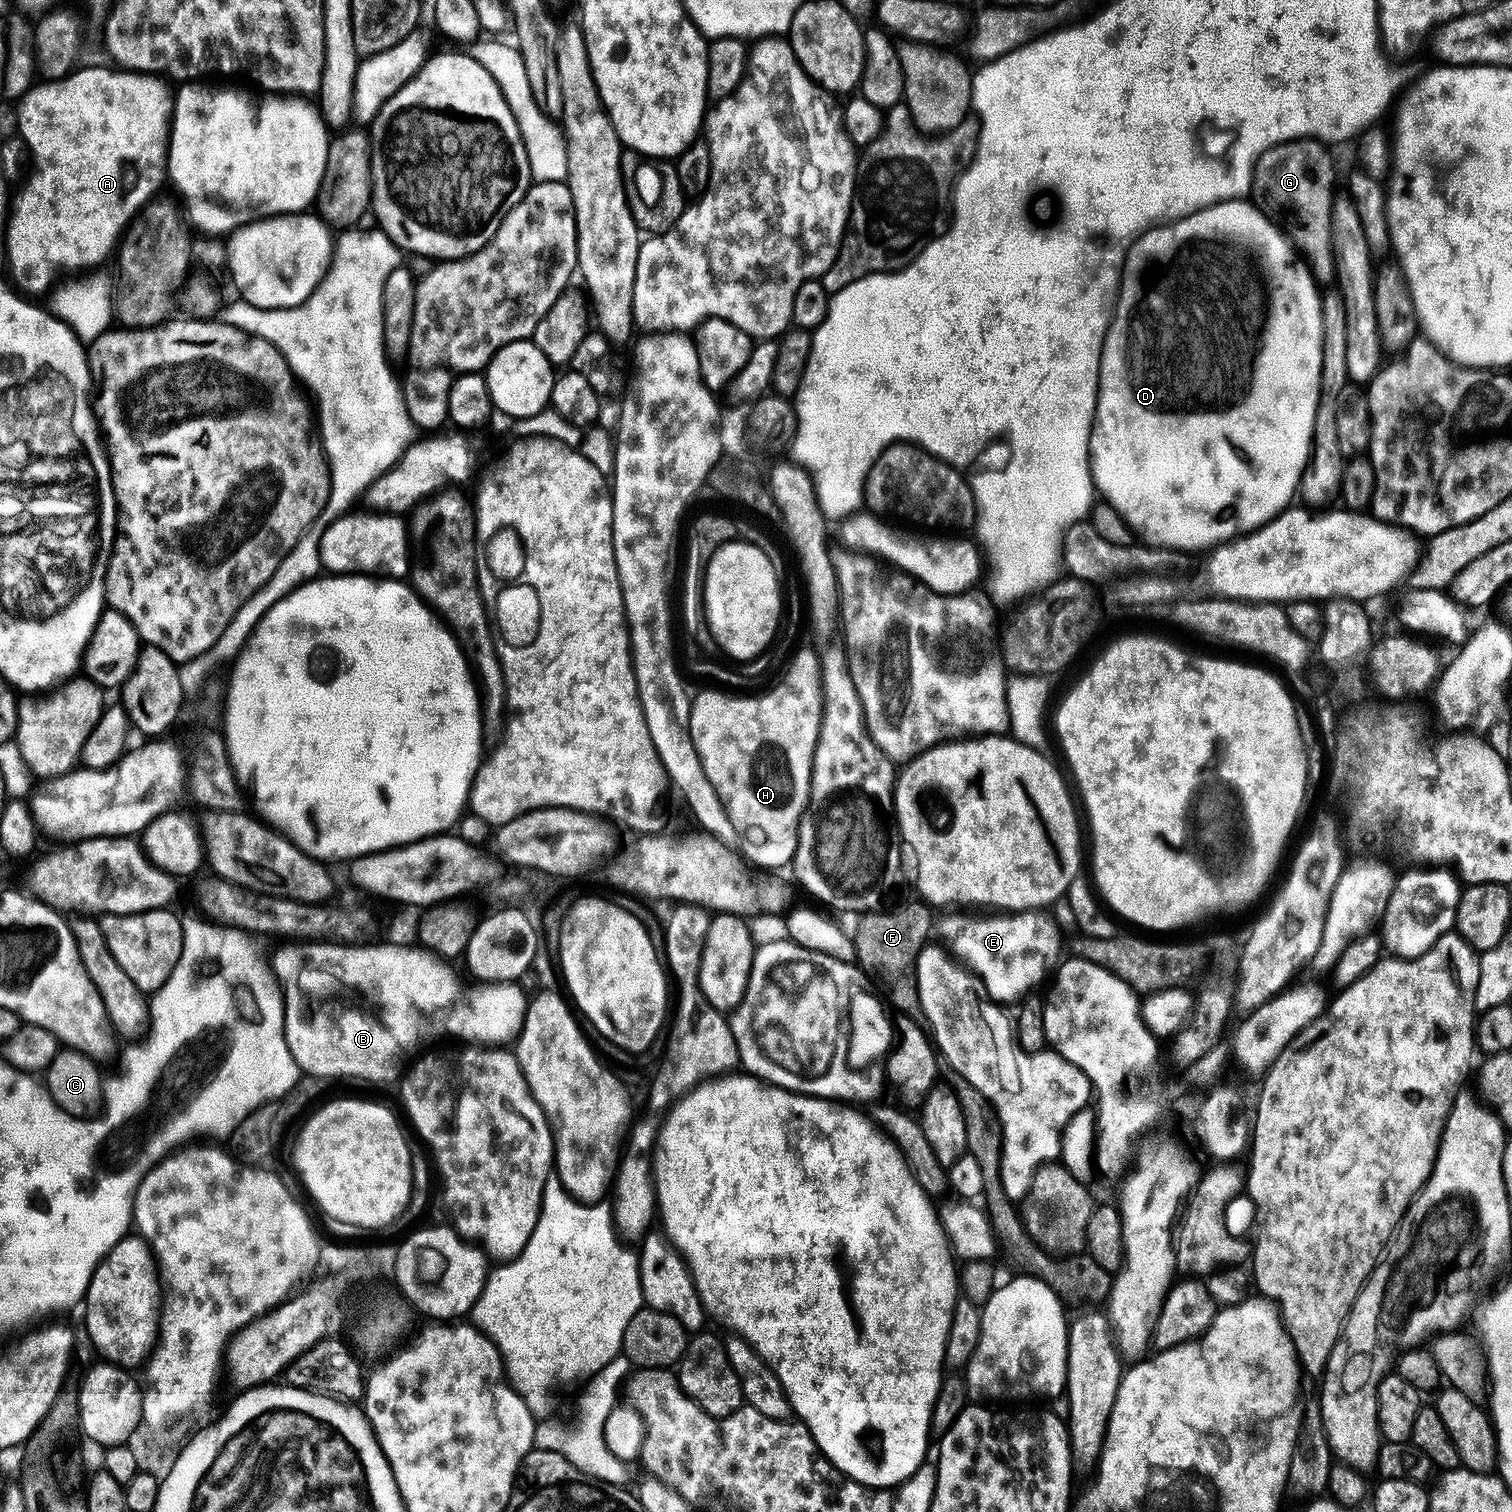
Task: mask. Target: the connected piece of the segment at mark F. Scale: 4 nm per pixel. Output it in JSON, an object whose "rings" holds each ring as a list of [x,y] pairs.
{"rings":[[[916,902],[912,912],[865,912],[857,922],[856,960],[859,967],[873,981],[884,987],[883,995],[887,1003],[892,1004],[901,1016],[913,1018],[923,1017],[922,1002],[918,998],[918,982],[916,981],[916,959],[918,954],[929,943],[928,935],[934,932],[934,916],[929,905]]]}

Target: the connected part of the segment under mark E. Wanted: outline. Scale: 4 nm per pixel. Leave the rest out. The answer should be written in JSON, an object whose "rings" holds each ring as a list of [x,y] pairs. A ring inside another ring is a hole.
{"rings":[[[1000,910],[995,914],[976,914],[980,916],[944,914],[938,920],[938,936],[940,932],[941,938],[945,940],[941,941],[949,953],[976,977],[982,988],[984,984],[983,991],[991,999],[1004,1006],[1015,1005],[1035,993],[1032,991],[1044,979],[1049,979],[1054,965],[1061,959],[1060,928],[1048,914],[1044,910]]]}

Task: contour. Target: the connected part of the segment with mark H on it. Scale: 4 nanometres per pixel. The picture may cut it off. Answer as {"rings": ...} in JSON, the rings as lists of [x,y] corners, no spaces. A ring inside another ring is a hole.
{"rings":[[[814,647],[800,648],[788,660],[788,669],[784,672],[784,680],[777,679],[776,690],[771,696],[763,699],[756,694],[750,696],[727,696],[724,692],[700,692],[691,697],[692,709],[690,710],[690,738],[694,738],[694,750],[698,752],[698,758],[702,762],[702,770],[706,770],[706,778],[710,778],[710,786],[714,788],[721,799],[722,806],[726,808],[726,814],[730,816],[734,830],[740,836],[739,849],[749,865],[757,864],[760,868],[784,868],[792,863],[796,853],[798,842],[797,829],[800,828],[800,817],[804,815],[808,807],[808,794],[812,785],[812,763],[814,762],[814,750],[820,733],[820,723],[824,713],[824,691],[822,690],[822,670],[820,669],[820,653]]]}

